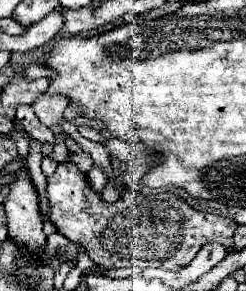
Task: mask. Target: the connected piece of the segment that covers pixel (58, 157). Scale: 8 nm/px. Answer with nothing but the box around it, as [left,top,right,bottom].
[50,135,69,163]

